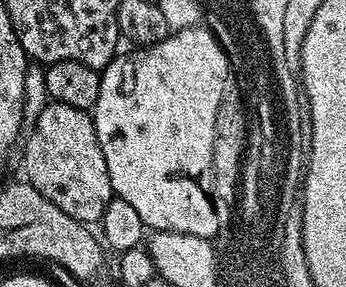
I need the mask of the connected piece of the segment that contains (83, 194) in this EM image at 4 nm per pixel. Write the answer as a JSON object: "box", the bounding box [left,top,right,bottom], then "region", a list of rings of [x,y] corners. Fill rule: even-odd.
{"box":[22,101,114,225],"region":[[[50,101],[38,115],[35,127],[27,134],[25,141],[22,157],[25,180],[42,193],[48,201],[57,205],[58,209],[61,209],[67,216],[74,217],[75,220],[85,225],[99,222],[106,205],[113,199],[114,192],[106,166],[105,154],[102,153],[101,146],[98,144],[96,123],[91,114],[84,110],[76,110],[70,105]]]}

